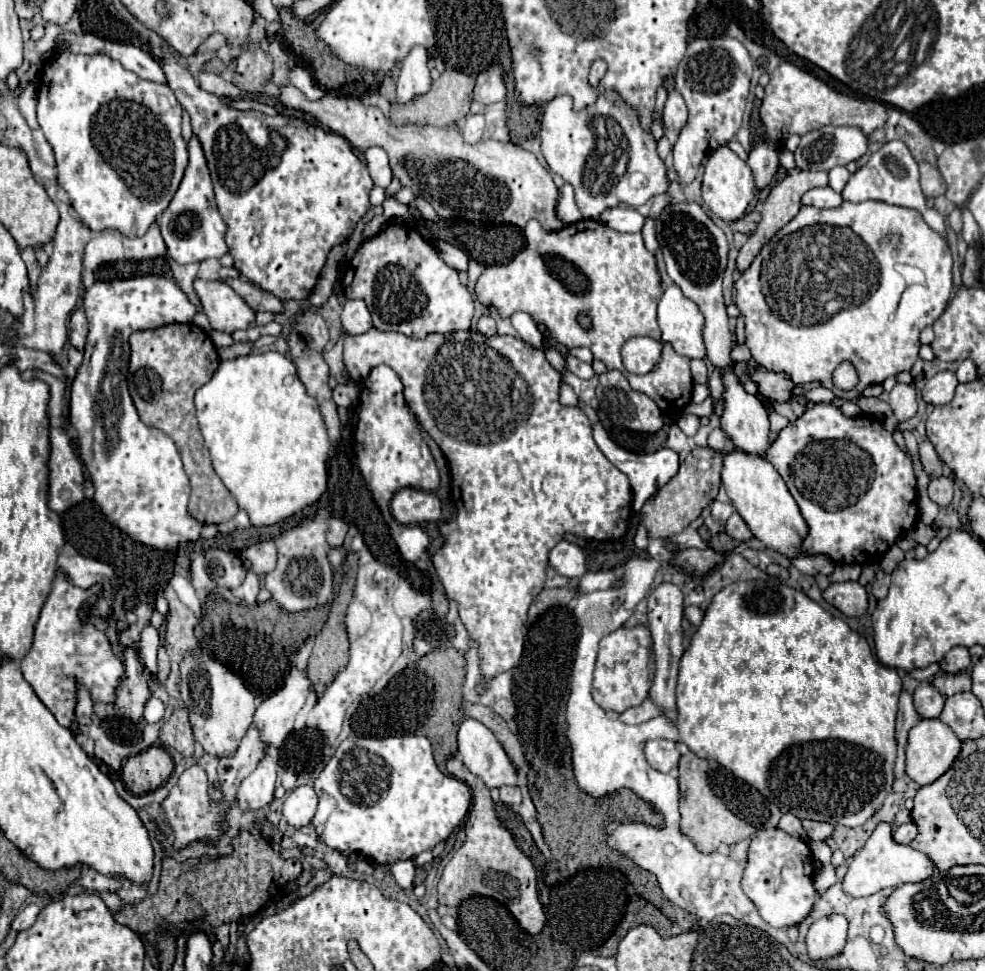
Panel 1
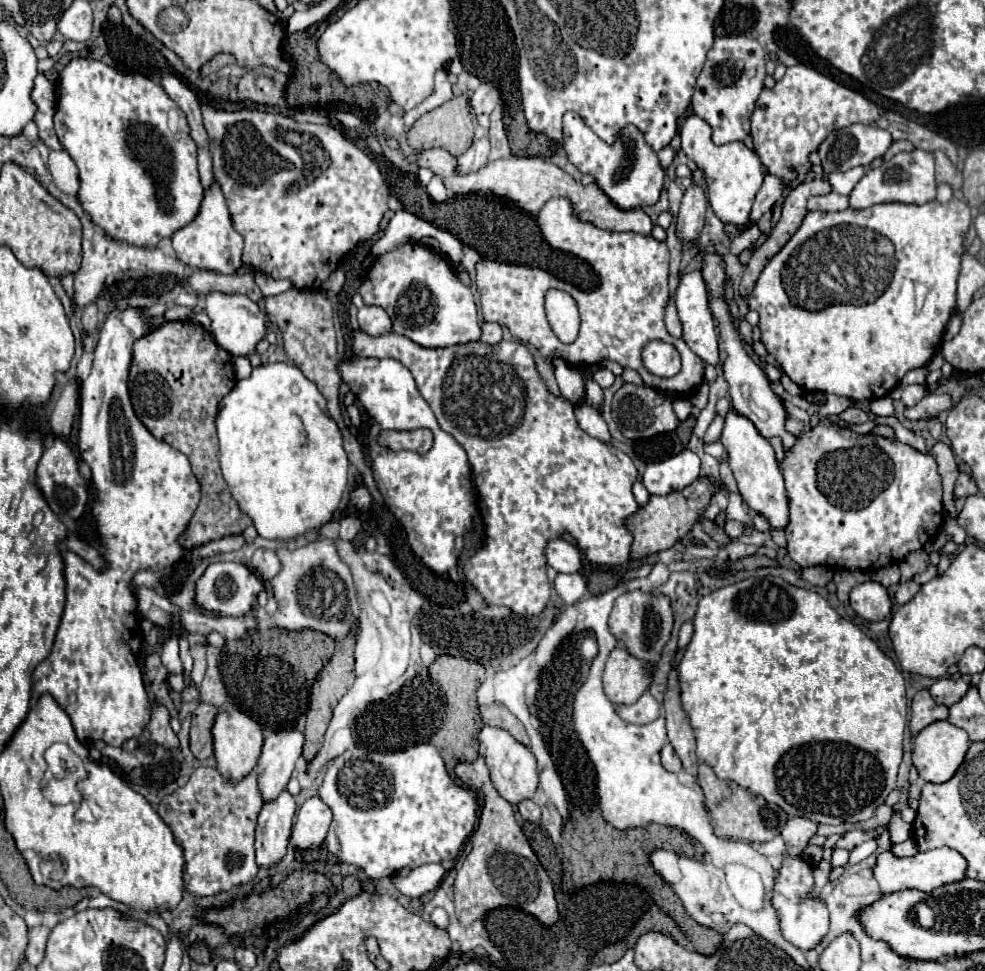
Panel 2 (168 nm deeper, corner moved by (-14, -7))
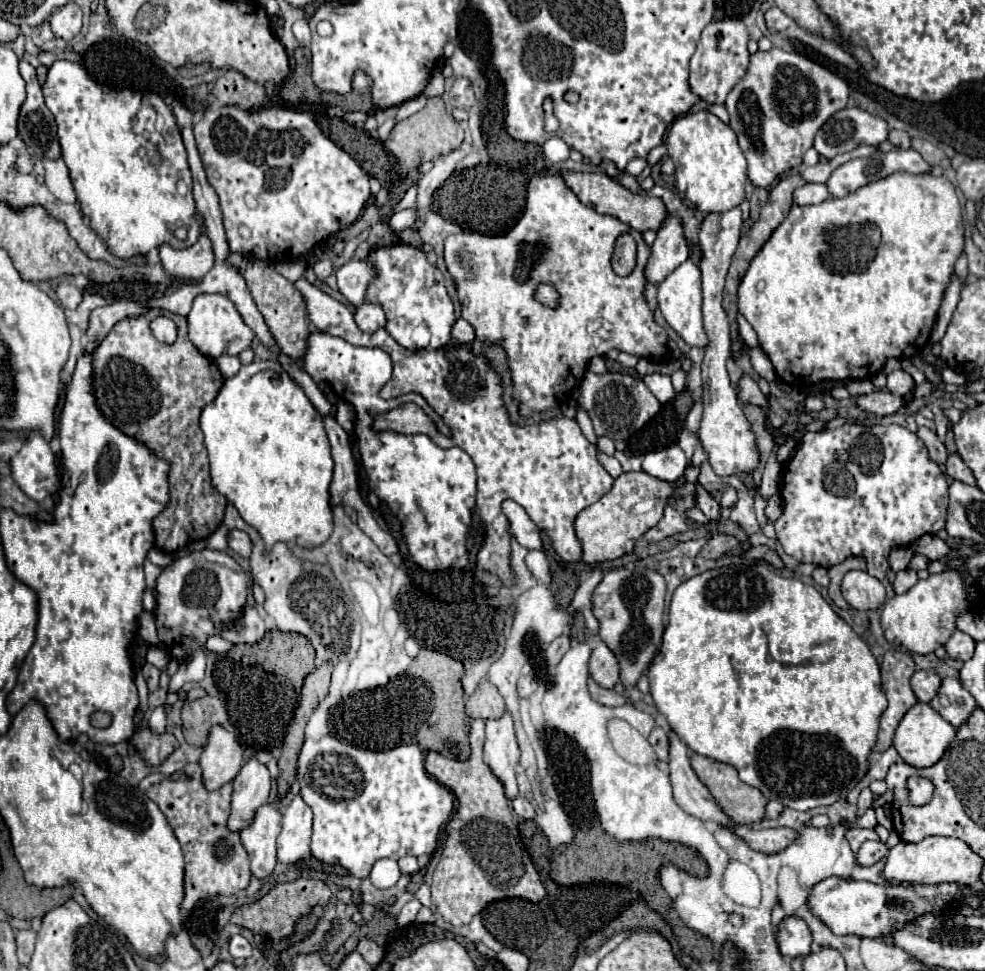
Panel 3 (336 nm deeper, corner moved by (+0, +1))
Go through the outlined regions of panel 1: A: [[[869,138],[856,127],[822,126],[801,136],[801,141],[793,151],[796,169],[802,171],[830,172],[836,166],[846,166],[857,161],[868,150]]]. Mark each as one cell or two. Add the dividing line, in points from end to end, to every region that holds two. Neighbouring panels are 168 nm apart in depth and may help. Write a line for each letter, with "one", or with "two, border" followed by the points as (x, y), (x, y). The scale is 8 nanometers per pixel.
A: one

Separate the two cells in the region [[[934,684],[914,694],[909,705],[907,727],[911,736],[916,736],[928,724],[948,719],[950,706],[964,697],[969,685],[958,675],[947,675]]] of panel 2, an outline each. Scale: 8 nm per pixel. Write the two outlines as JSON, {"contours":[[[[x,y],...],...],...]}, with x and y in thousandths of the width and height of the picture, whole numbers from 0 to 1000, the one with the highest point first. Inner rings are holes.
{"contours":[[[[961,695],[949,701],[943,708],[944,716],[951,725],[961,727],[963,730],[979,718],[984,709],[984,705],[973,695]]],[[[936,709],[928,715],[926,724],[923,726],[923,743],[921,749],[925,758],[930,758],[942,746],[954,742],[962,740],[963,729],[961,727],[951,725],[944,716],[943,710]]]]}

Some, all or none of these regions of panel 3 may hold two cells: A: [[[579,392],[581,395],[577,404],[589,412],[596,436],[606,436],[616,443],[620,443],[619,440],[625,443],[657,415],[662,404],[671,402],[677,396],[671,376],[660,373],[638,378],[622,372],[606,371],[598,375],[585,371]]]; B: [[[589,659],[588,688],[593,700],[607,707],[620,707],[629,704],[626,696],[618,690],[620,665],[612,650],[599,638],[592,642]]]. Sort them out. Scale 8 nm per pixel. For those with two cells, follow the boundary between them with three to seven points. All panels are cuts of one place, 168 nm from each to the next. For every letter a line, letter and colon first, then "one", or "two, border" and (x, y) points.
A: two, border (643, 378), (643, 383), (660, 405)
B: two, border (589, 677), (604, 687), (617, 688)

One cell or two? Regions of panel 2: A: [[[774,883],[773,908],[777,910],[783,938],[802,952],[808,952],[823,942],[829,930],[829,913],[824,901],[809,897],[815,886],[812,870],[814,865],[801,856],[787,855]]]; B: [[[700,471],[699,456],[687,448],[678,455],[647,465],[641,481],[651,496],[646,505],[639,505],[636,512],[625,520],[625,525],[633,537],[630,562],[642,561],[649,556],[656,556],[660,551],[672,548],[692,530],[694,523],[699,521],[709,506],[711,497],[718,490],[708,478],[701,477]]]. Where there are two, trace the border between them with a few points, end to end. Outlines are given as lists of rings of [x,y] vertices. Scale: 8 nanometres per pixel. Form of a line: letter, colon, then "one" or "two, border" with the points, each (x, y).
A: one
B: two, border (700, 477), (681, 490), (670, 491), (664, 495), (651, 495)

